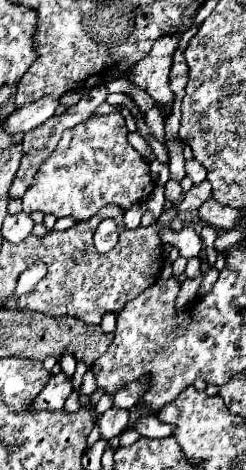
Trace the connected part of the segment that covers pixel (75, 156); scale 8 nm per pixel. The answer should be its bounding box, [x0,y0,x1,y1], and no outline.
[23,113,155,221]

